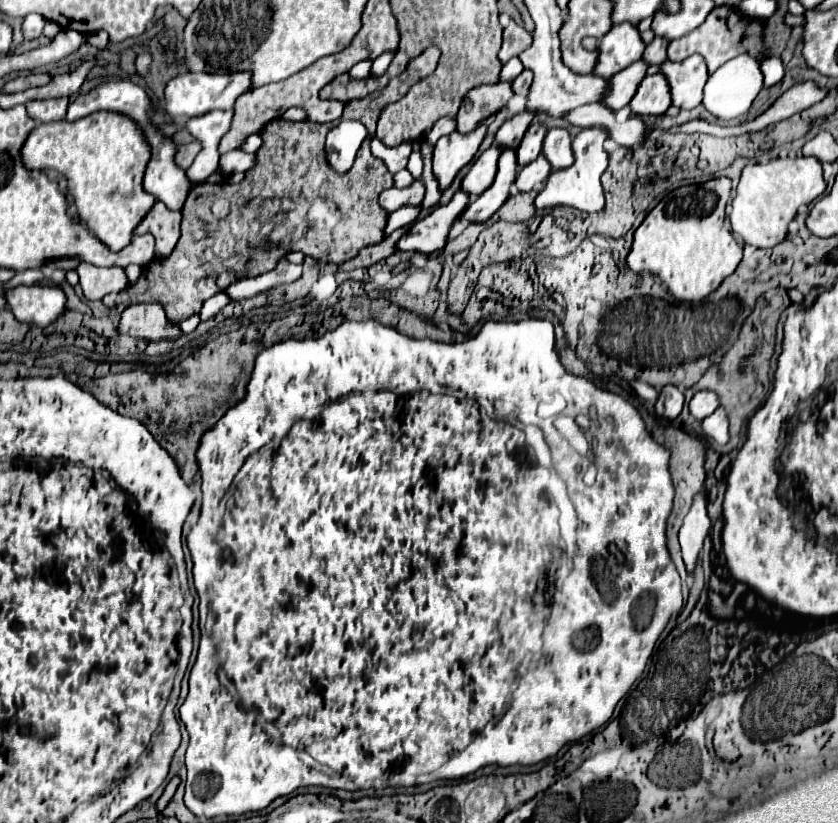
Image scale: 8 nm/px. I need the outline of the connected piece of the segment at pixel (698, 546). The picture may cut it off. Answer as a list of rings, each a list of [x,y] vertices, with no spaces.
[[[701,491],[695,501],[693,507],[689,511],[689,515],[683,521],[683,527],[679,531],[679,543],[681,543],[681,551],[683,551],[683,561],[687,567],[687,573],[693,575],[693,571],[697,569],[699,563],[699,553],[703,549],[703,541],[709,535],[711,529],[711,521],[707,517],[707,497],[705,491]]]

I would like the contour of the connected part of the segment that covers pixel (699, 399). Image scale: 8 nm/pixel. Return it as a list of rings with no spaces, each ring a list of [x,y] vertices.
[[[697,391],[689,401],[689,413],[699,421],[711,415],[717,407],[719,407],[719,399],[713,391]]]

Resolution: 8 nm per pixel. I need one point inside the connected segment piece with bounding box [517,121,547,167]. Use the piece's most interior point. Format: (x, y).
(530, 147)

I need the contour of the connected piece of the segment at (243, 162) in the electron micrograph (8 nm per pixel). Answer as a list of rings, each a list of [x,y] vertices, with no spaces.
[[[229,151],[219,159],[219,167],[223,169],[225,175],[237,175],[245,173],[255,161],[255,155],[247,155],[243,151]]]

